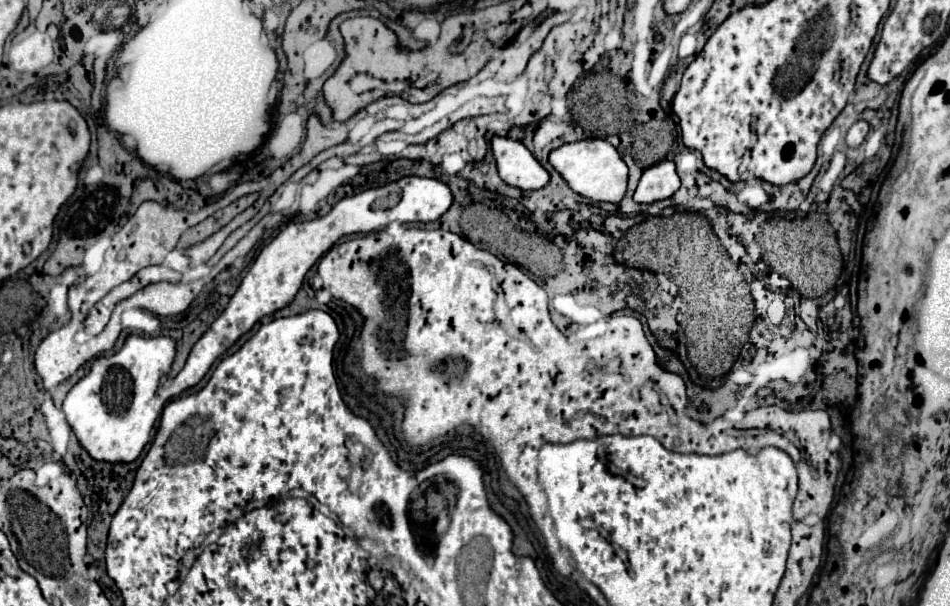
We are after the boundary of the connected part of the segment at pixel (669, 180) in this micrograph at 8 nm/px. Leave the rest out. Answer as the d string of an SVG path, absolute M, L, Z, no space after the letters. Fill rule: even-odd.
M662 161L658 165L648 167L642 173L636 193L634 193L634 201L650 205L650 203L672 197L678 191L678 187L680 187L680 177L674 169L674 163Z

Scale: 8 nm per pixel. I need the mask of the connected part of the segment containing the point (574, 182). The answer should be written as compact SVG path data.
M584 139L576 143L566 143L550 153L552 167L564 177L564 181L572 187L572 191L592 199L592 201L608 201L608 203L620 203L620 199L626 193L626 181L628 181L628 167L622 161L616 147L612 147L604 139Z

